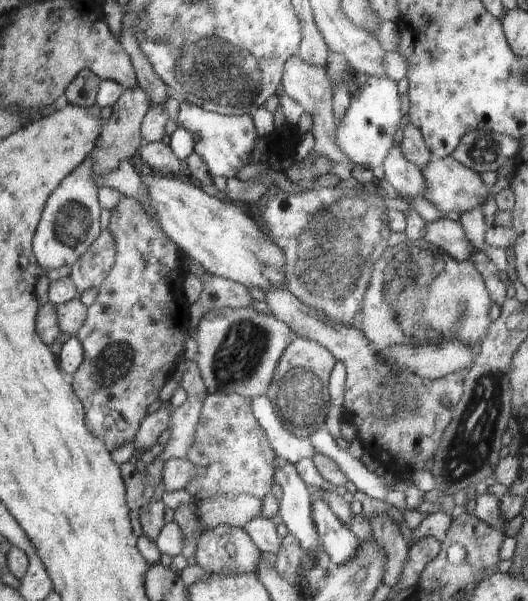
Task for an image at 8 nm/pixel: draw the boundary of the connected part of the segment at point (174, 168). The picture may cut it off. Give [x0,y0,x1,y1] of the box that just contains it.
[140,141,181,176]

